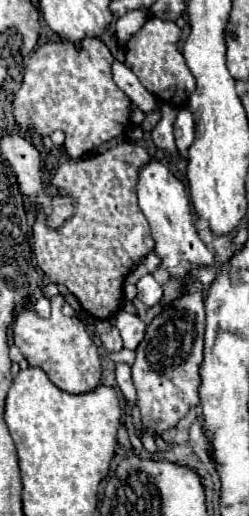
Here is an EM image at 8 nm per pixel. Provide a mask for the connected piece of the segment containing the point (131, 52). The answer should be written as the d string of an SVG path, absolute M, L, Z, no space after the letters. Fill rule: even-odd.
M148 17L144 27L126 43L126 65L156 99L176 109L184 109L188 105L188 97L195 91L196 80L188 69L182 53L178 51L178 39L180 27L174 21Z

